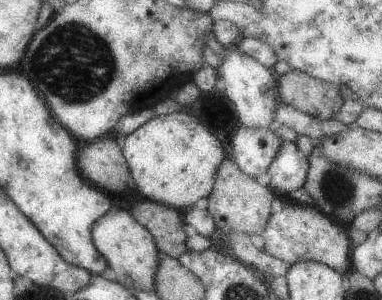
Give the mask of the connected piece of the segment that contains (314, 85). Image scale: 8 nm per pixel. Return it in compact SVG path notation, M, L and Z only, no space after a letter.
M295 70L277 79L282 102L298 111L321 120L331 120L341 111L344 99L340 87Z

